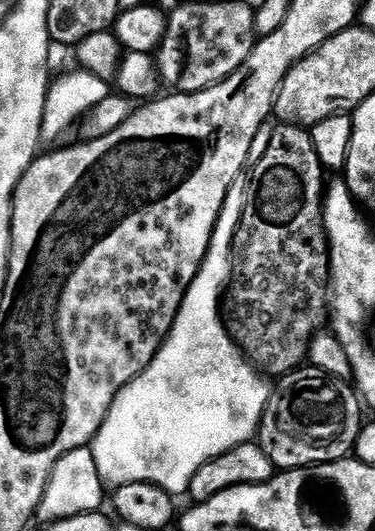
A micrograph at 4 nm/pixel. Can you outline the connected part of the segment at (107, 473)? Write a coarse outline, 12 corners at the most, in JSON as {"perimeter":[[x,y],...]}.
{"perimeter":[[206,251],[156,357],[90,442],[105,486],[184,495],[257,436],[265,374]]}

